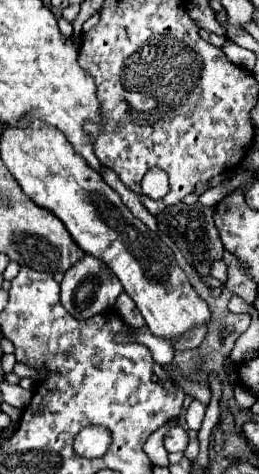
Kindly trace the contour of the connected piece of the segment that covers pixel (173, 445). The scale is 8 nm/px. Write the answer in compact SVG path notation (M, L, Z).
M173 427L173 429L165 435L165 449L167 449L169 453L173 453L173 451L183 453L185 447L187 447L187 443L189 443L189 435L187 435L187 431L185 431L183 427Z

